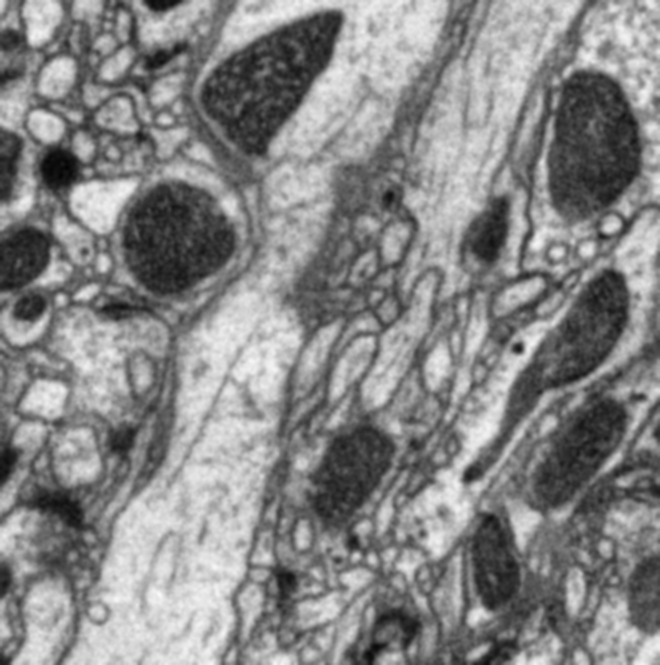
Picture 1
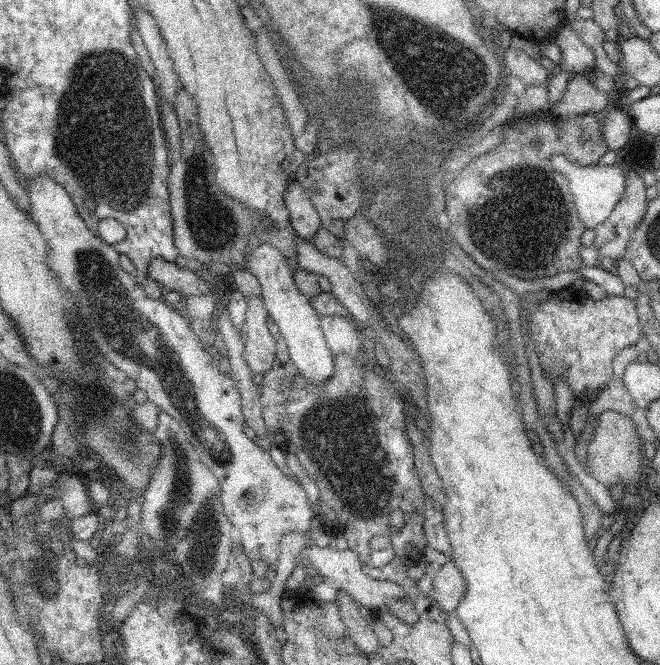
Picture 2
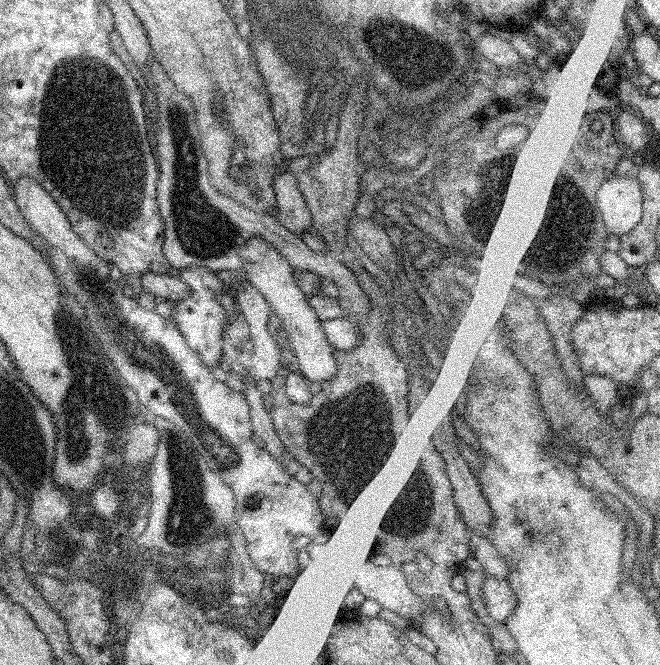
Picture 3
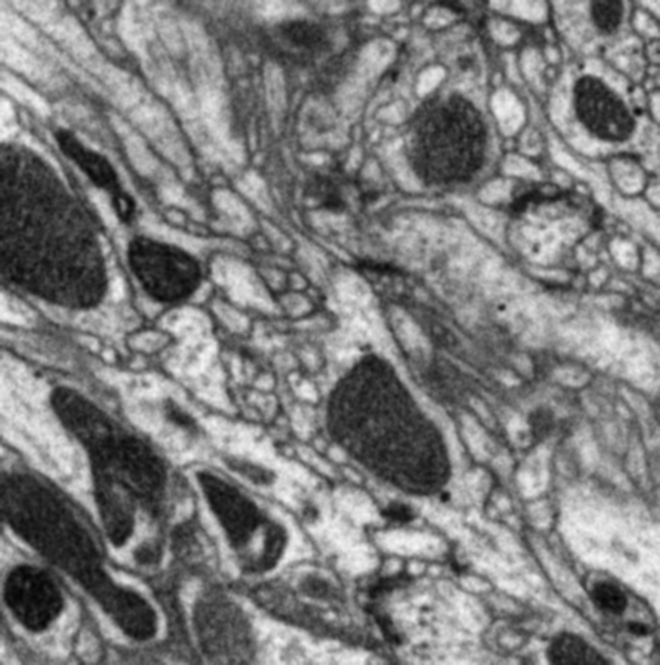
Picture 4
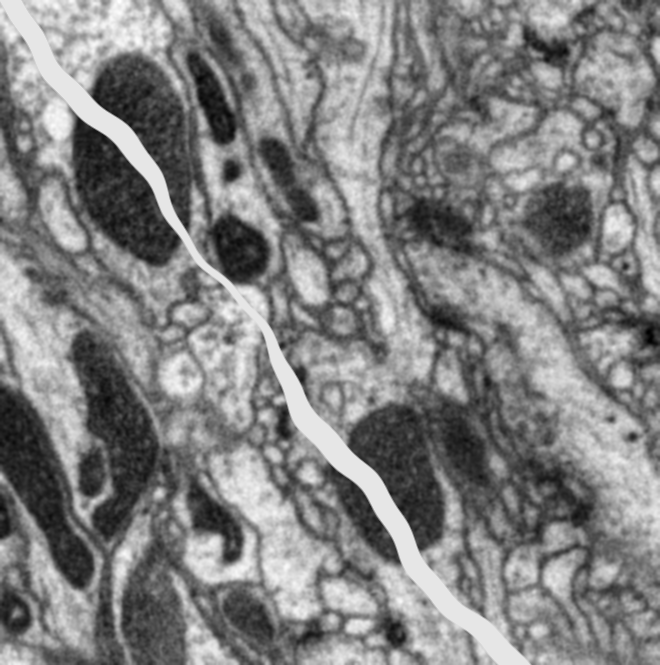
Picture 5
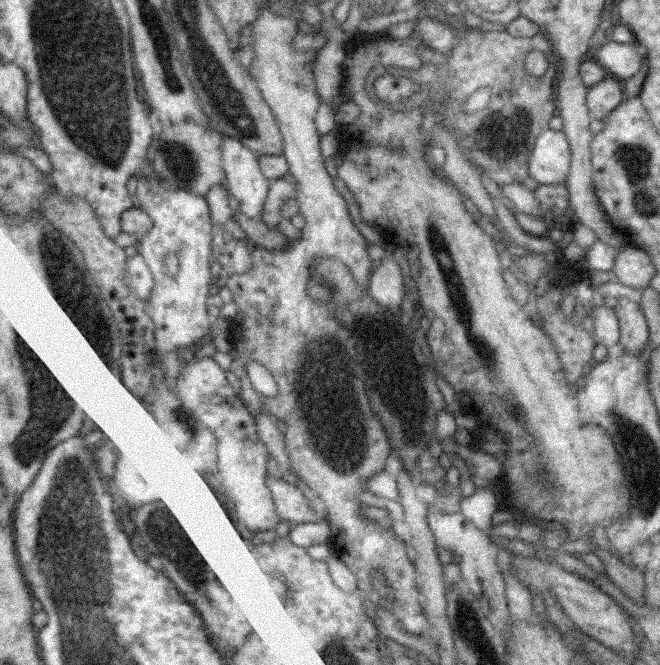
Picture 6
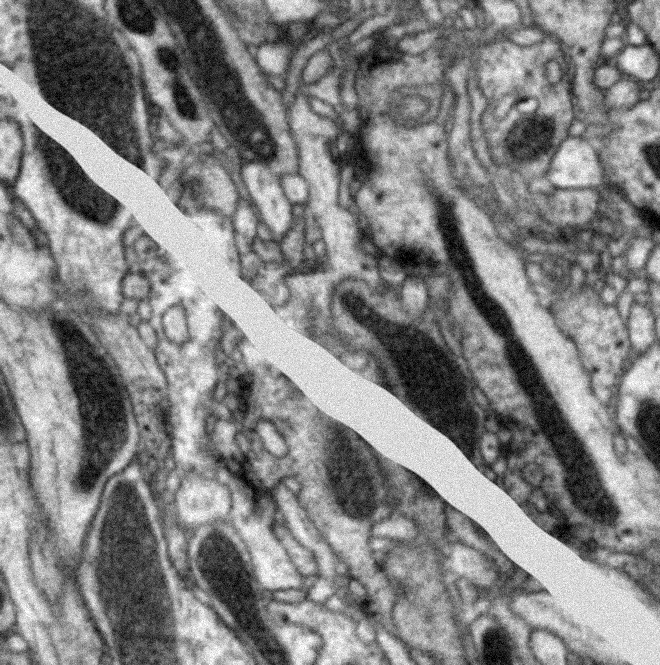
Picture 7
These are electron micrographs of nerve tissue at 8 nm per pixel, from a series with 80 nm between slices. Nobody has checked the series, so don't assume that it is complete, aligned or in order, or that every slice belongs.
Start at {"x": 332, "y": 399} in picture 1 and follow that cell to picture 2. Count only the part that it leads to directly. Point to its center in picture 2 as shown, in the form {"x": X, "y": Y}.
{"x": 340, "y": 333}

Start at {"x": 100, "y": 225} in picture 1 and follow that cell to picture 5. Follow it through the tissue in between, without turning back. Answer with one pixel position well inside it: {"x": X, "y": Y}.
{"x": 617, "y": 227}

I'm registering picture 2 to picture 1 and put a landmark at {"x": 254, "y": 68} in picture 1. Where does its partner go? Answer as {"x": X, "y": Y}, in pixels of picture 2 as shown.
{"x": 446, "y": 52}

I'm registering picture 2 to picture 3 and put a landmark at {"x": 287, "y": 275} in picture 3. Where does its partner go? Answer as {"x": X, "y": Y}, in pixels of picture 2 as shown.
{"x": 289, "y": 271}

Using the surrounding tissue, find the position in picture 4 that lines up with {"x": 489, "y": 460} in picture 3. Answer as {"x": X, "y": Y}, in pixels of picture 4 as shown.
{"x": 481, "y": 389}

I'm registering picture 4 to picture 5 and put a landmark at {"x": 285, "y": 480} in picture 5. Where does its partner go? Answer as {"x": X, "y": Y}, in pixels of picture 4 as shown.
{"x": 298, "y": 453}

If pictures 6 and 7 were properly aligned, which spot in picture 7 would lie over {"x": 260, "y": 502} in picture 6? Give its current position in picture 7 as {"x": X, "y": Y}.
{"x": 276, "y": 561}

